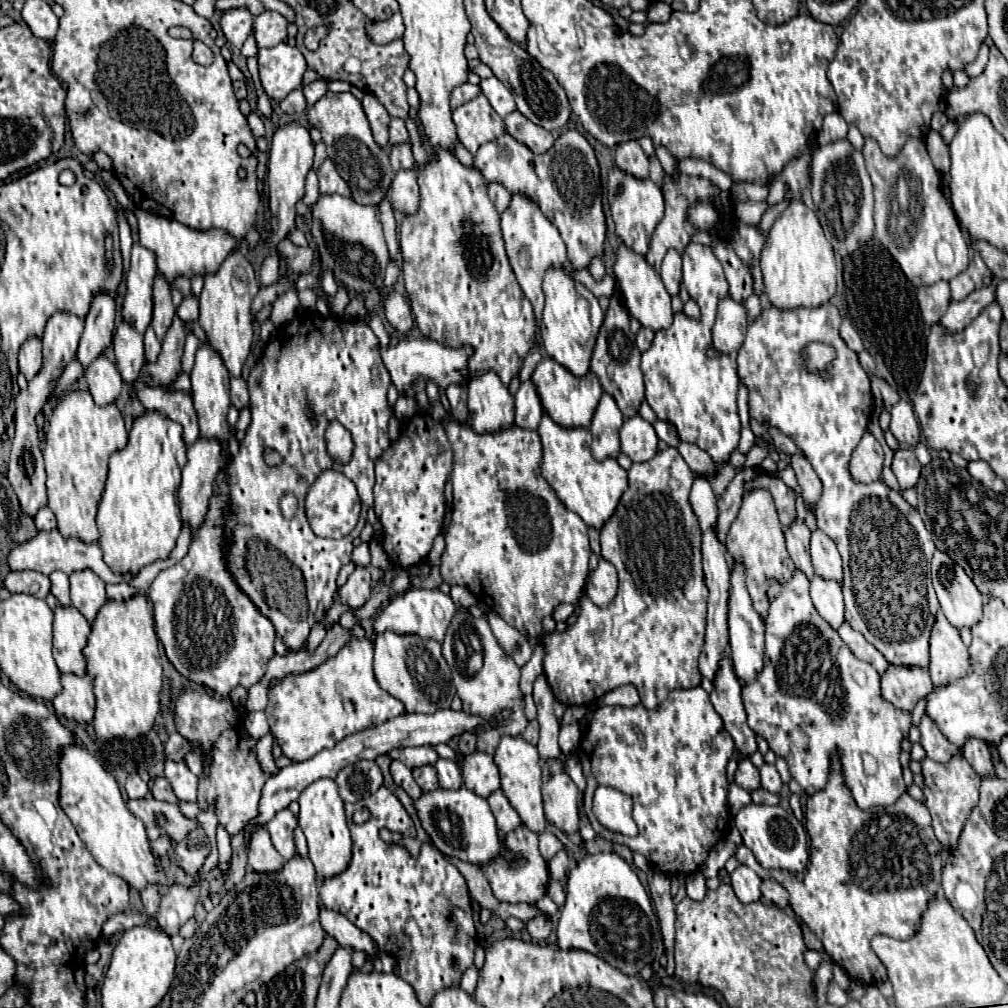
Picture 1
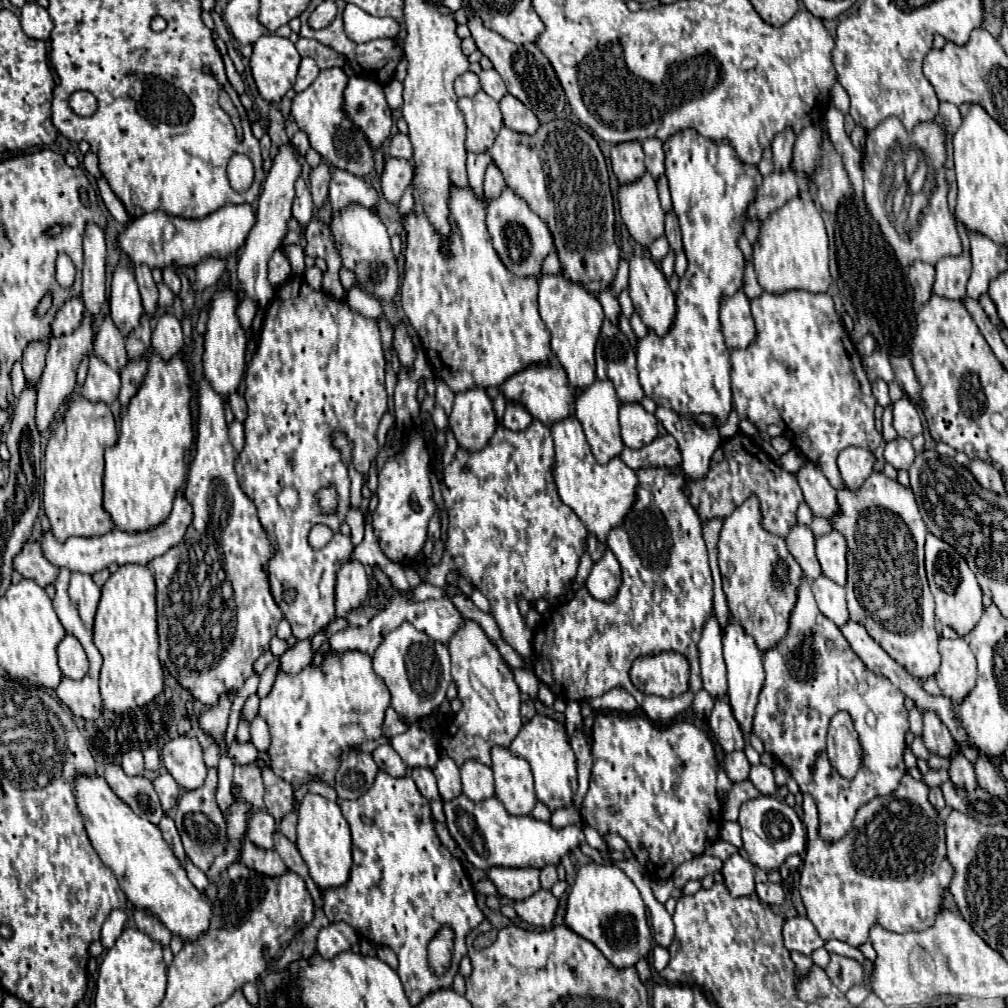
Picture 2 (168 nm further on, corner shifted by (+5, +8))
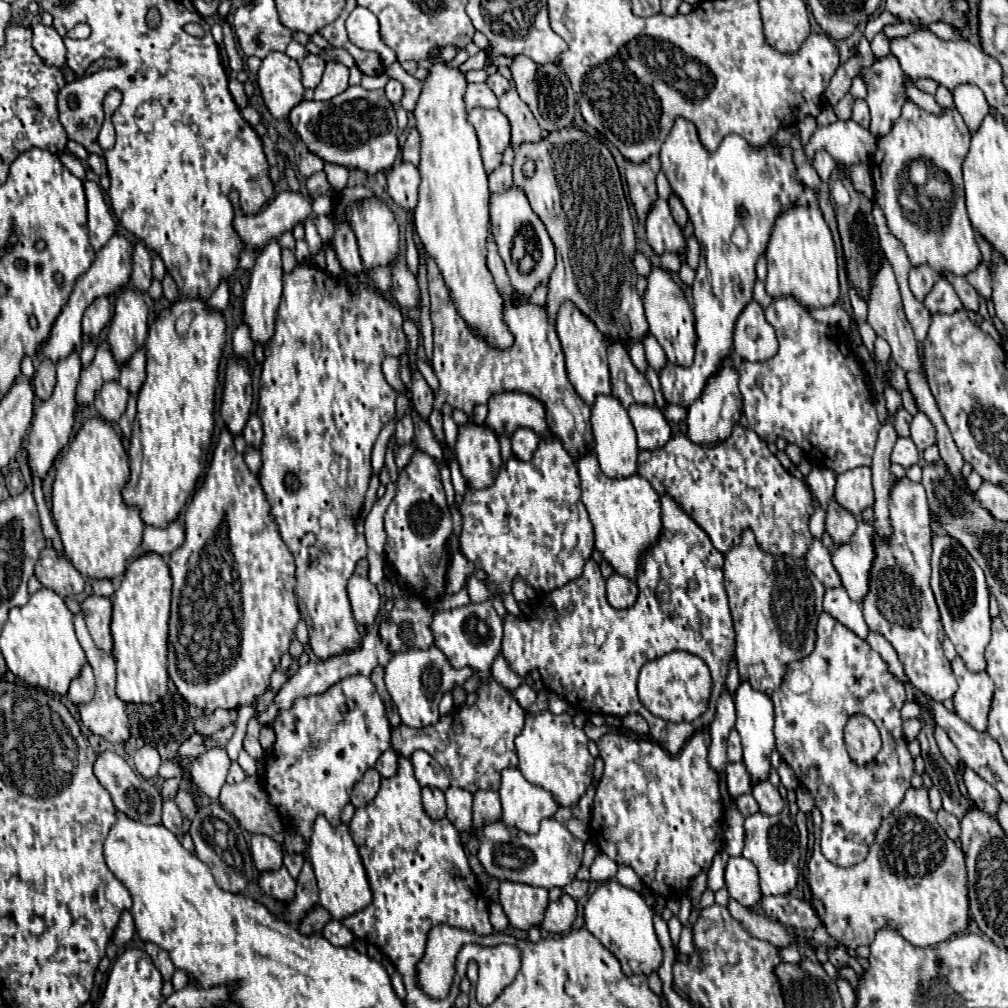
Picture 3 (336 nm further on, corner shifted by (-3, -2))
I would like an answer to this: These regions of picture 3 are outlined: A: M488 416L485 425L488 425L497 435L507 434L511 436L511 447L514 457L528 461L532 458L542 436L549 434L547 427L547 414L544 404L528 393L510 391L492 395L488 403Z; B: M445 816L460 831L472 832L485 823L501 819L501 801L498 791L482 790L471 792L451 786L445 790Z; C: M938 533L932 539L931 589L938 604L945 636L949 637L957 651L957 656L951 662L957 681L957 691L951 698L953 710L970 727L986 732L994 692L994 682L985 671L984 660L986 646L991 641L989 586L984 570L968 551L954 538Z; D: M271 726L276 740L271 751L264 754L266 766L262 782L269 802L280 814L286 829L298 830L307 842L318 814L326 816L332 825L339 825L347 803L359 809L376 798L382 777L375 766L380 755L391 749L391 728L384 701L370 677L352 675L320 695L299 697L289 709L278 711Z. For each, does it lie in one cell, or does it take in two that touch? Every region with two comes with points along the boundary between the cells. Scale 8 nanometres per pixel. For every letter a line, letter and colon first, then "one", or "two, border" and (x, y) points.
A: two, border (511, 436), (520, 426), (524, 426), (531, 428), (540, 438)
B: two, border (473, 792), (472, 811), (473, 829)
C: two, border (957, 656), (970, 670), (984, 670)
D: two, border (374, 768), (370, 767), (351, 788), (349, 802)

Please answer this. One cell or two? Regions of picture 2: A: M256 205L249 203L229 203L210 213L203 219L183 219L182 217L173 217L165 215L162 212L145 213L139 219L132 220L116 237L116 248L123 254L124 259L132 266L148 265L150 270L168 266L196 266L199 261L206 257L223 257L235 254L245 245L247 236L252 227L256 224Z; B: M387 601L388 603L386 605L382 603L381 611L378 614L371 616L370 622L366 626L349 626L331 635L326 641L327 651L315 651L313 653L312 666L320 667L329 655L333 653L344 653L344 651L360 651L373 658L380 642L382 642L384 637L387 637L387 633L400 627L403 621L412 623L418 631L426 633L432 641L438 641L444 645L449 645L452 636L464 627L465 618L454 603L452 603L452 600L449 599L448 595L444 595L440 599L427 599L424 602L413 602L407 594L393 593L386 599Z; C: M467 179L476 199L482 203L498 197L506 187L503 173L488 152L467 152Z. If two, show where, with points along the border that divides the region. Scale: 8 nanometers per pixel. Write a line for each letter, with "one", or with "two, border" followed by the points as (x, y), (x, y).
A: one
B: one
C: two, border (491, 160), (485, 169), (482, 181), (483, 193), (487, 200)

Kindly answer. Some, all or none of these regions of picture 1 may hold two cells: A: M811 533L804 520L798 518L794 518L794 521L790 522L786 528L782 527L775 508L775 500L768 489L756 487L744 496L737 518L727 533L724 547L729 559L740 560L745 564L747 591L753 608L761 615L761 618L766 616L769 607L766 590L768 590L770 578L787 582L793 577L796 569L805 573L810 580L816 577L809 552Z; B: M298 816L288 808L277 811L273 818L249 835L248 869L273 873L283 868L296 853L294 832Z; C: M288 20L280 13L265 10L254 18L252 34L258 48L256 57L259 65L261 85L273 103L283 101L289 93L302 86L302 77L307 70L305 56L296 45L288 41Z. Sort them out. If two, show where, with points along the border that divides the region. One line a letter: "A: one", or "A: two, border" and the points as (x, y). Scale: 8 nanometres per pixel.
A: two, border (784, 528), (785, 548), (796, 568)
B: two, border (264, 826), (270, 835), (274, 848), (286, 859)
C: two, border (287, 41), (272, 46), (258, 49)

